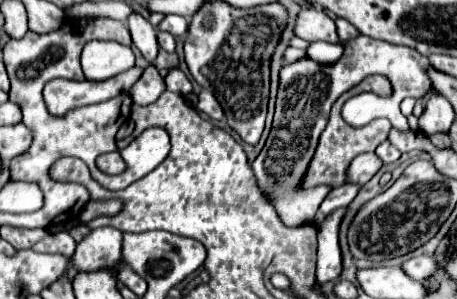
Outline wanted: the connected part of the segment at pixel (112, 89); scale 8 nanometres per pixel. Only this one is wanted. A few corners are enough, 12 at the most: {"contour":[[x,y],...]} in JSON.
{"contour":[[132,67],[106,81],[52,79],[44,85],[54,117],[126,93]]}

